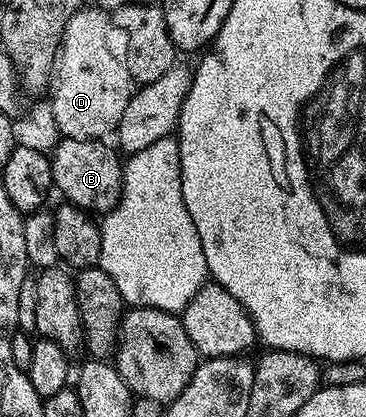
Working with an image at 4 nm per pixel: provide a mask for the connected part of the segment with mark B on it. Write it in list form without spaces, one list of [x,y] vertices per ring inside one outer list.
[[[61,138],[51,152],[53,161],[53,183],[56,191],[62,192],[64,199],[77,208],[84,208],[86,212],[93,214],[107,214],[117,206],[121,200],[121,187],[125,182],[125,169],[122,157],[118,149],[112,144],[105,144],[104,139],[100,140],[66,140]]]

